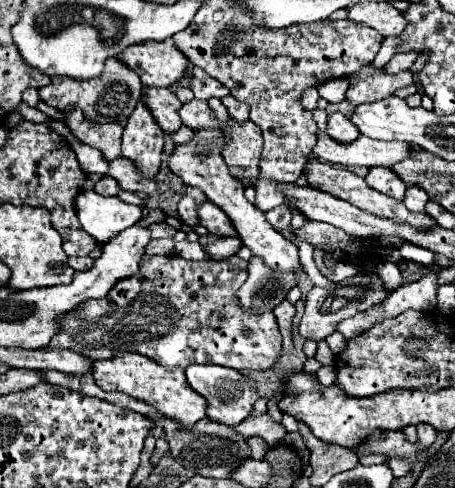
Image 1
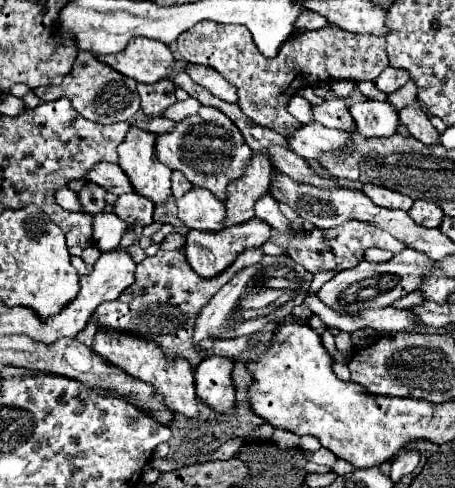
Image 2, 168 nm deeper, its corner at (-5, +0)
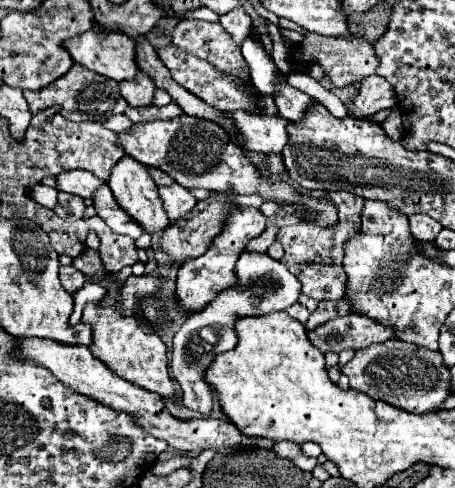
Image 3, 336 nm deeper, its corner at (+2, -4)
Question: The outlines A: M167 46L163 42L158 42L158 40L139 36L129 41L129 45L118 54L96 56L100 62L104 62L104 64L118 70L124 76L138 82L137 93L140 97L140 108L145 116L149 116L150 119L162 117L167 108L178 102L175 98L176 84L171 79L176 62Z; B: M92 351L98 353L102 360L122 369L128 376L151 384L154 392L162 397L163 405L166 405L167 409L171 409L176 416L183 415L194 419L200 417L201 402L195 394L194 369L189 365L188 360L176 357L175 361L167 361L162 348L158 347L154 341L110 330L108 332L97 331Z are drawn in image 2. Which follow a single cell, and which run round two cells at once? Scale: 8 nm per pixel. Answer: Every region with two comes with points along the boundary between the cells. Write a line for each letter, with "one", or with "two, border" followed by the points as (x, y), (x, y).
A: two, border (170, 77), (163, 77), (155, 83), (138, 83)
B: one

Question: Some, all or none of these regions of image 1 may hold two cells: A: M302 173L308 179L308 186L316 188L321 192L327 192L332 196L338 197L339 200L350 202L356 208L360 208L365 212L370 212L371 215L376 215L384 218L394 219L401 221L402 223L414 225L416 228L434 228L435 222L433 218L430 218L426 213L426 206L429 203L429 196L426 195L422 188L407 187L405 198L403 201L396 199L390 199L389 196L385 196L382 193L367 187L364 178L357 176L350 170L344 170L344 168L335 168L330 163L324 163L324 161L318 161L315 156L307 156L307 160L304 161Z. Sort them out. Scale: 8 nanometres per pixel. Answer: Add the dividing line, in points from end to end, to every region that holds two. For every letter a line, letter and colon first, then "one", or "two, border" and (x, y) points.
A: two, border (403, 201), (403, 204), (411, 211), (425, 213)

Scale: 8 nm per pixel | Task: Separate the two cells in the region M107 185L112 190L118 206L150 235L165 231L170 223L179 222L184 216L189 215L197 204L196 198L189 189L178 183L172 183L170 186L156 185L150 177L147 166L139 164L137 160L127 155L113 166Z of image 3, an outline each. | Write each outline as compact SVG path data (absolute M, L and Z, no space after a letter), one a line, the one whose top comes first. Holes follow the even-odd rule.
M124 155L119 162L112 168L112 173L107 181L108 187L114 194L114 199L118 206L134 220L138 222L144 232L153 235L155 232L165 231L170 225L170 219L163 208L162 199L157 192L157 185L150 177L147 166L139 164L137 160L131 159L130 156Z
M172 183L170 186L157 185L157 192L162 199L163 208L170 219L170 223L177 223L184 216L189 215L192 208L195 208L197 204L196 198L189 189L178 183Z

